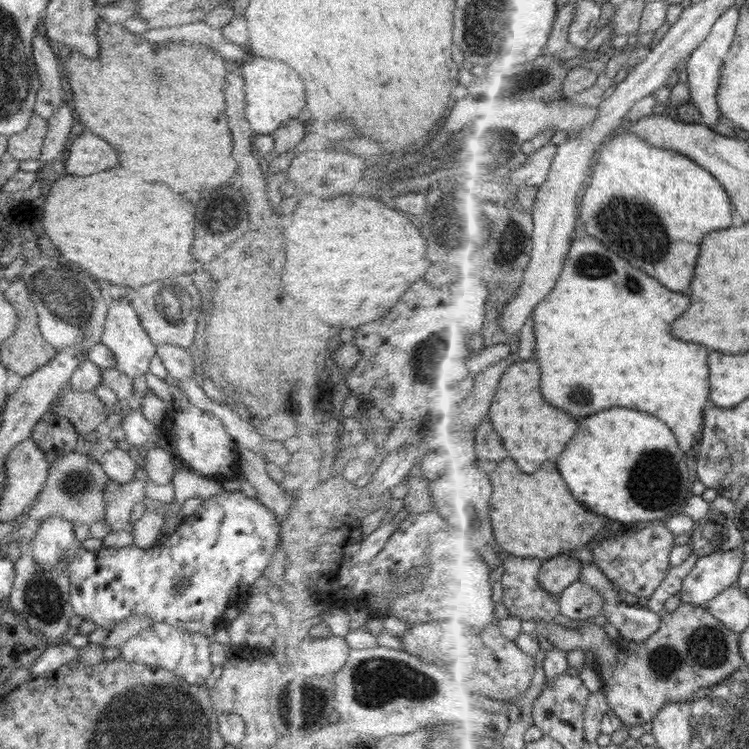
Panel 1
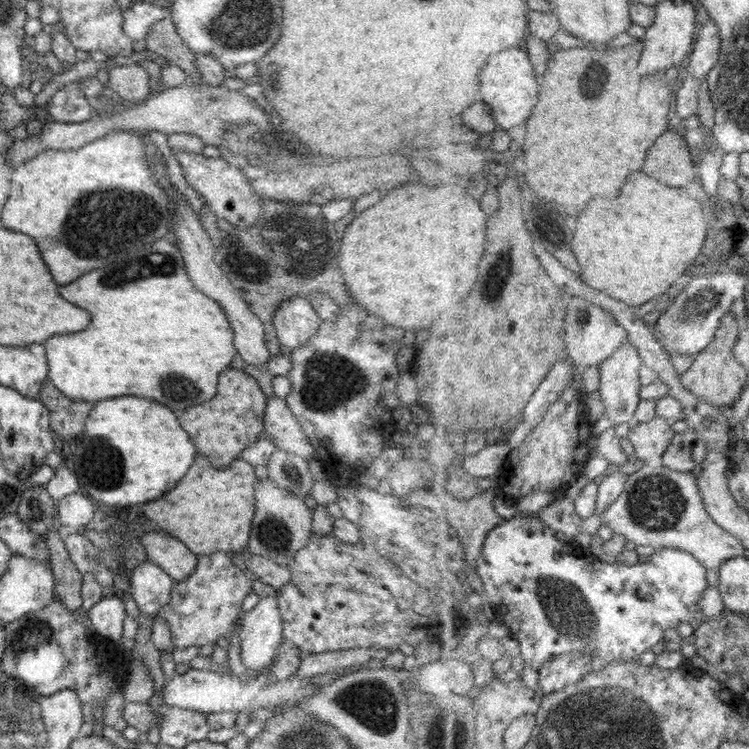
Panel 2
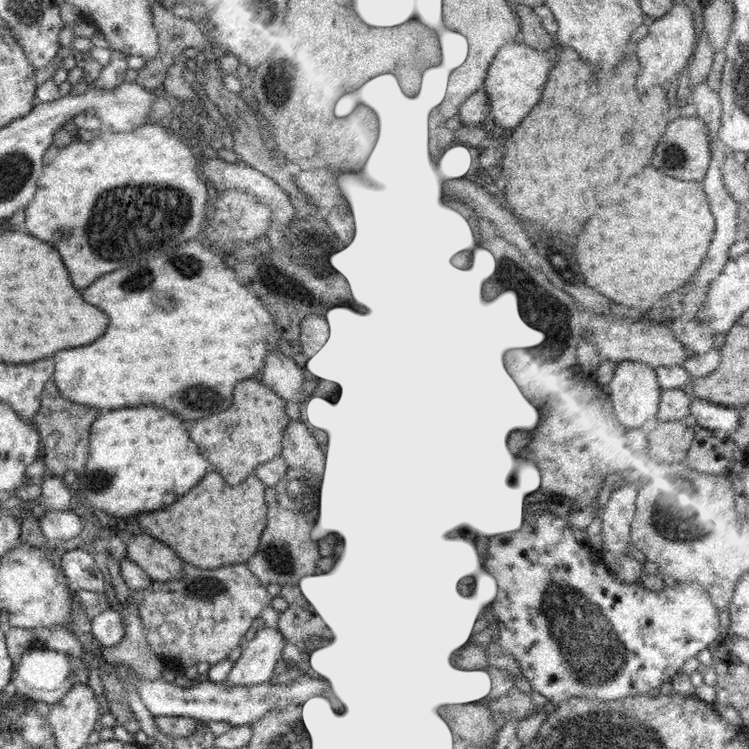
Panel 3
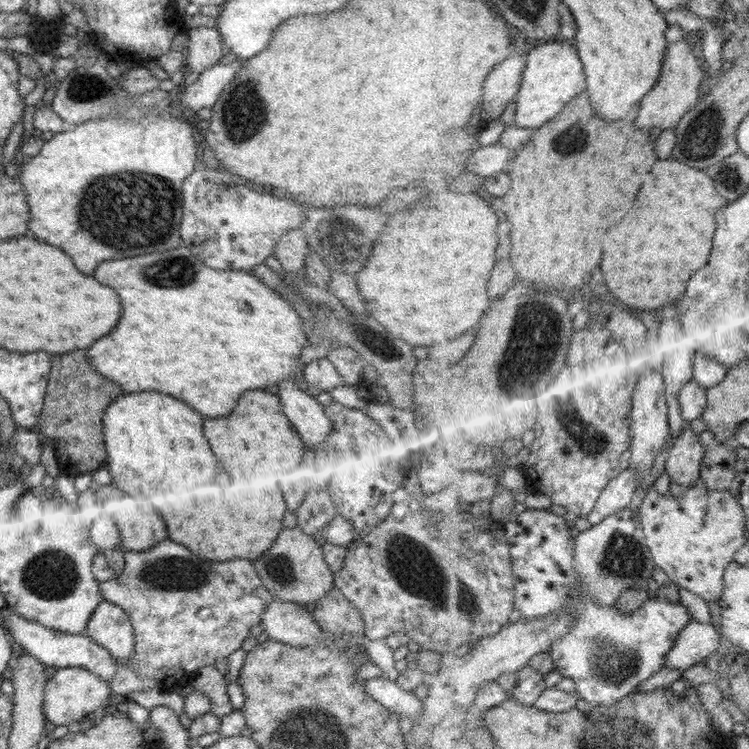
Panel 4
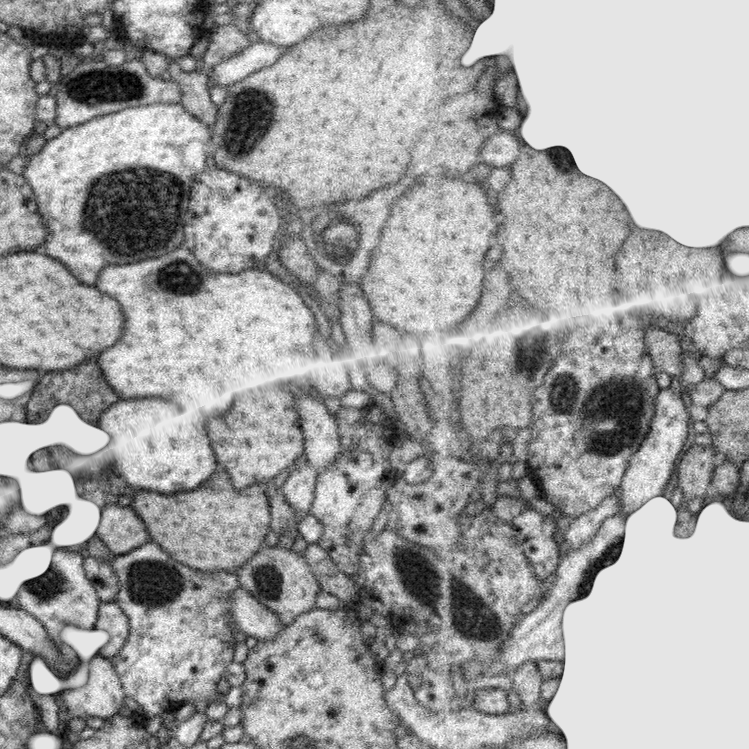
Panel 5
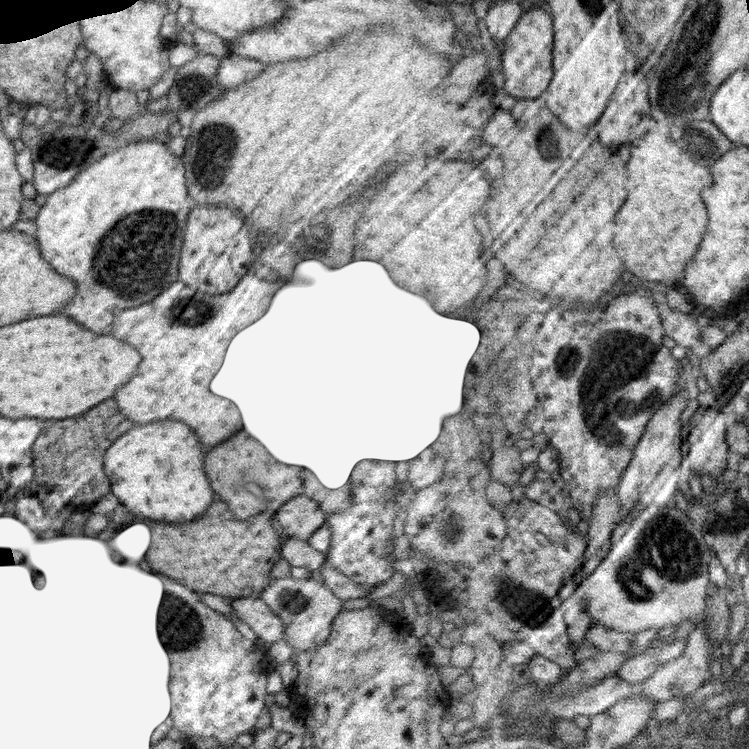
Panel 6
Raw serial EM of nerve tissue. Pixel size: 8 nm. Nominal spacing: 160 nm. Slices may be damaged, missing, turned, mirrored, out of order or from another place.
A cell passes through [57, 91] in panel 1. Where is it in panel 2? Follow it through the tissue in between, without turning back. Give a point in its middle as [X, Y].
[704, 61]

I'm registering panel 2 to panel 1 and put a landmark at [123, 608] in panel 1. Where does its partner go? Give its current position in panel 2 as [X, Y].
[617, 614]

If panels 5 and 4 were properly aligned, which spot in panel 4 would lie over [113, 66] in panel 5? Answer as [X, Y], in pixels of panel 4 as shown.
[103, 75]

